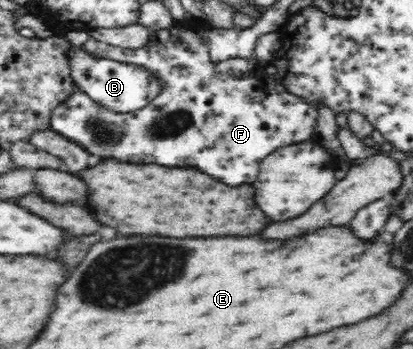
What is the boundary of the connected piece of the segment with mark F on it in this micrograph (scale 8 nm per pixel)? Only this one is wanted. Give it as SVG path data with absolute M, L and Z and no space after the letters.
M173 26L151 31L147 43L139 49L115 47L90 37L84 43L84 48L89 53L145 68L157 80L158 93L143 109L131 113L115 113L93 103L85 92L77 89L52 113L50 128L67 139L76 141L91 155L115 157L129 163L159 163L163 167L197 167L199 171L213 175L227 185L253 183L264 157L285 145L301 144L314 139L318 108L278 87L272 75L261 74L257 67L259 59L233 58L214 63L210 60L210 55L207 55L204 44L193 51L193 38L197 38L197 34L191 27L183 29Z

